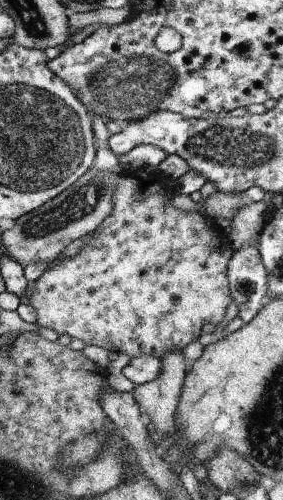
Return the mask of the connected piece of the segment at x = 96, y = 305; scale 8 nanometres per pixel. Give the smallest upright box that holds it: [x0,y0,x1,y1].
[29,169,233,359]

